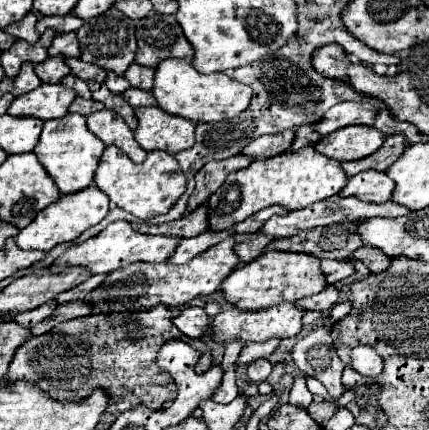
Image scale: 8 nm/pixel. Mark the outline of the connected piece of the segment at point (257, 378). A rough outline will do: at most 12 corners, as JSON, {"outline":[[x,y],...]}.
{"outline":[[256,360],[248,366],[248,380],[262,382],[268,378],[272,364]]}

